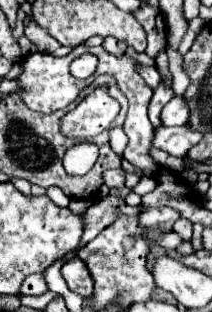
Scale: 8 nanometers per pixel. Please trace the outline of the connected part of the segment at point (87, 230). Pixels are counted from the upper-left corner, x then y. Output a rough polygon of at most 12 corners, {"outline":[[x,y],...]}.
{"outline":[[106,196],[84,214],[78,252],[110,226],[118,214],[136,216],[142,206],[126,206],[118,196]]}

